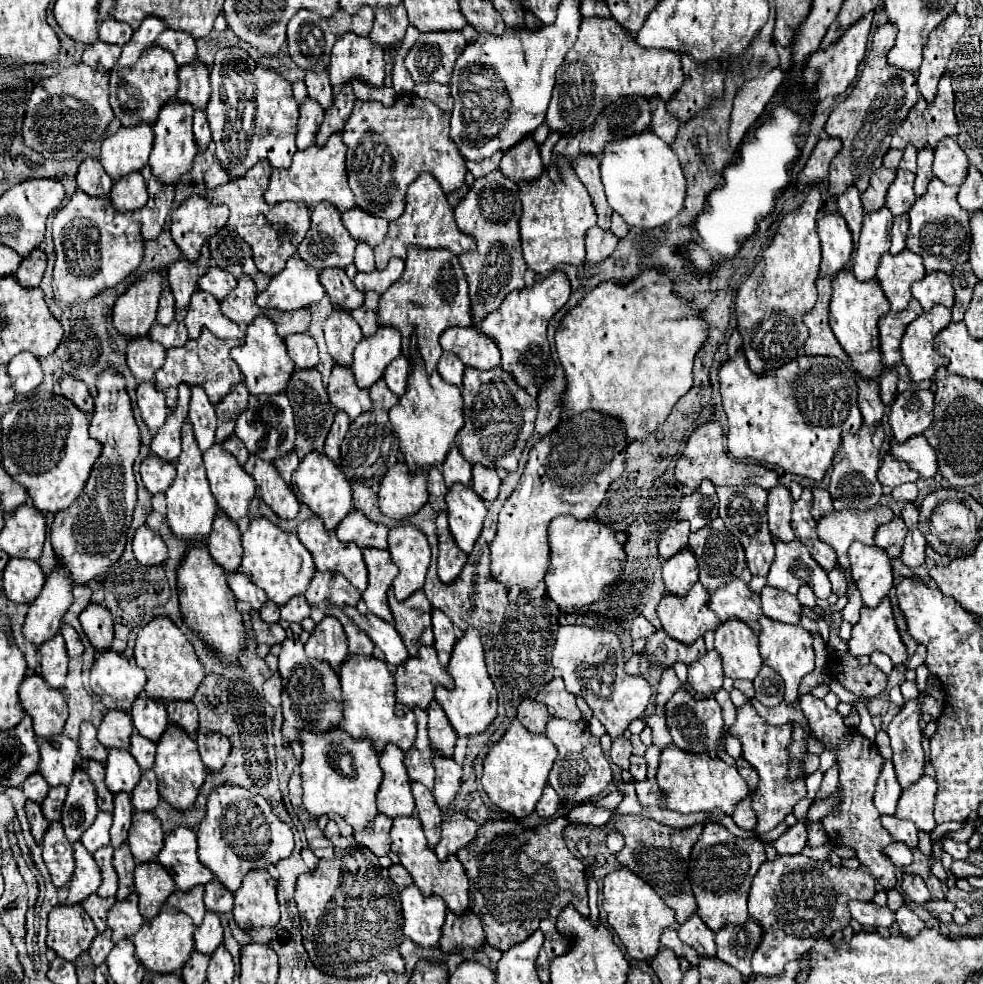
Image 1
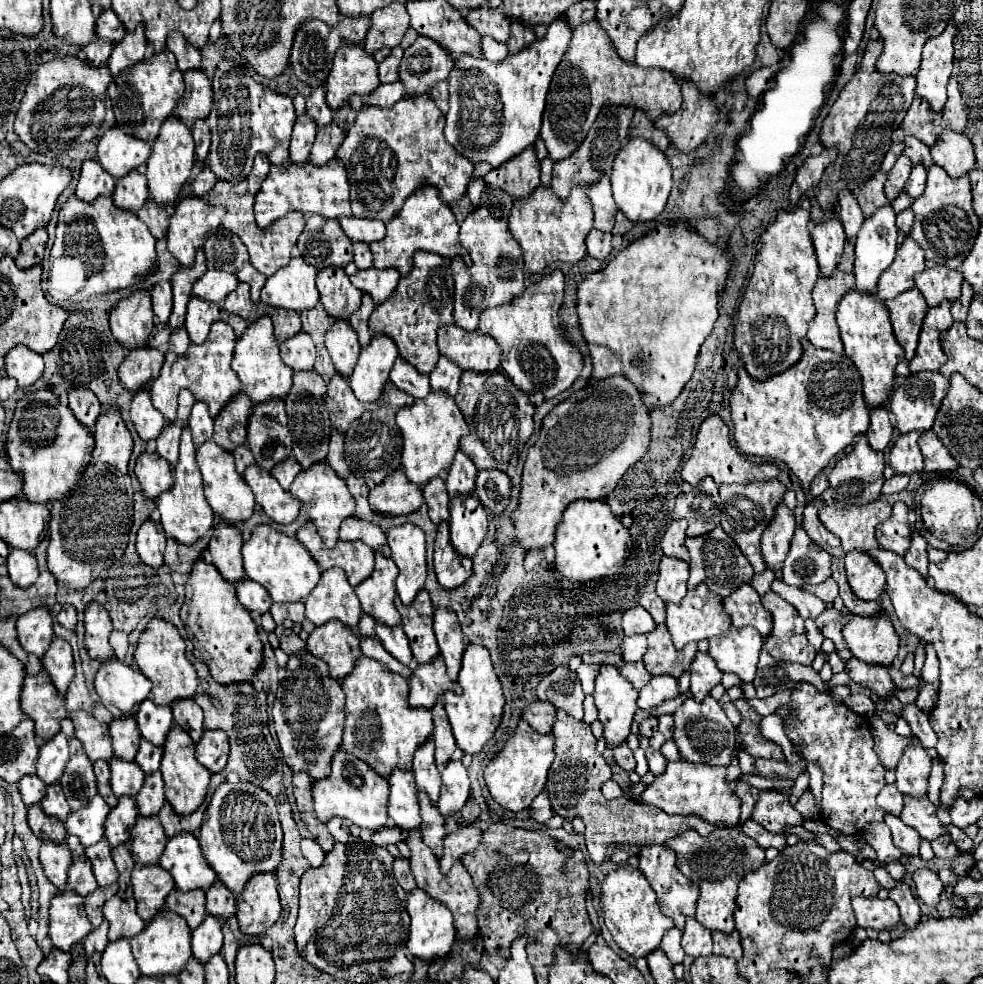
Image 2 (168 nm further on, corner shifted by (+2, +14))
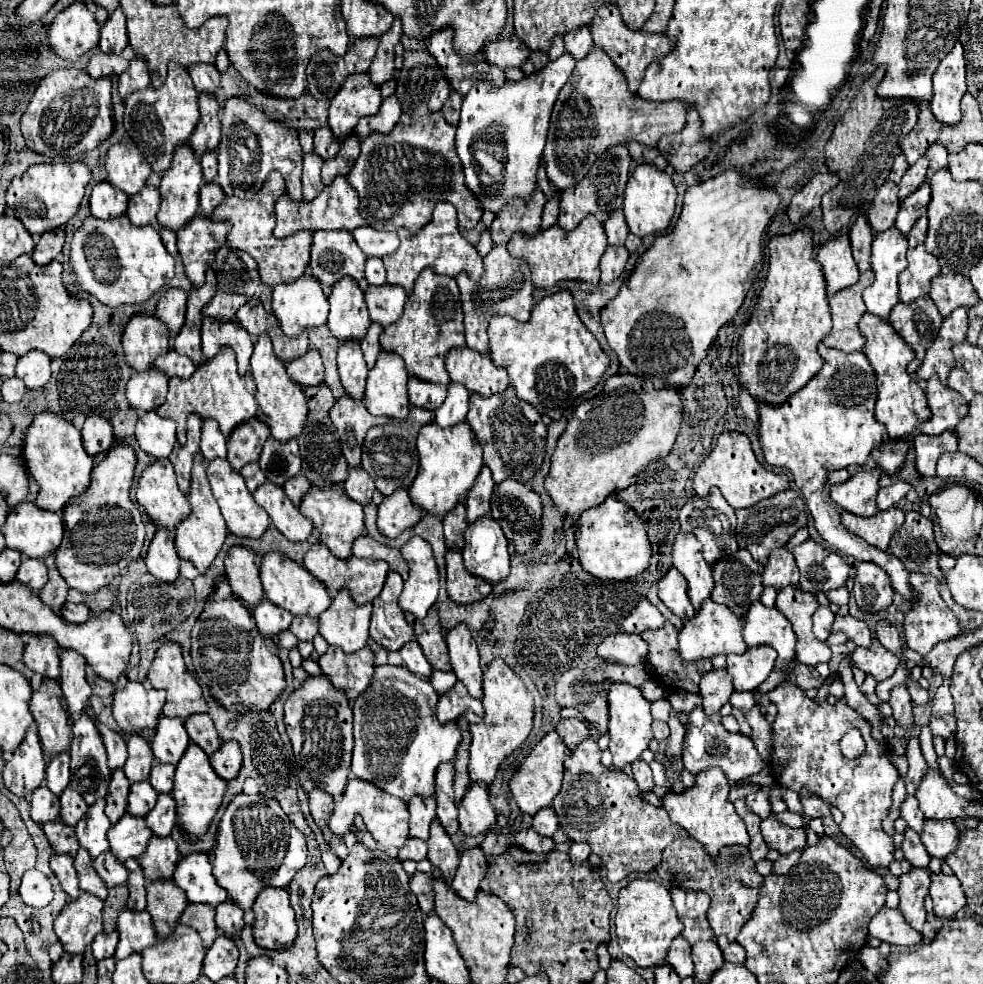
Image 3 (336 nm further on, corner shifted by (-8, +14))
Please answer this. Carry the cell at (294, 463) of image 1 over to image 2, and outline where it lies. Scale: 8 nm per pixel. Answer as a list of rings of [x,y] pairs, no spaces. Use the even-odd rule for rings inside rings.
[[[287,457],[287,459],[283,459],[281,463],[277,463],[271,473],[273,473],[273,477],[281,483],[281,487],[283,487],[285,491],[289,491],[289,485],[293,483],[293,479],[297,477],[299,471],[301,471],[301,465],[297,463],[297,459]]]

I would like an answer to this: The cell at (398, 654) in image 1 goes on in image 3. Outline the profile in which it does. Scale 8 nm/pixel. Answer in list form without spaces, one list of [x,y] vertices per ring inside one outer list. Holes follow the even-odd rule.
[[[411,641],[409,645],[405,645],[405,649],[401,649],[399,653],[401,653],[401,657],[403,657],[403,665],[405,665],[411,673],[421,675],[421,677],[425,677],[425,679],[431,677],[433,667],[425,661],[425,655],[423,655],[421,647],[417,645],[417,641]]]

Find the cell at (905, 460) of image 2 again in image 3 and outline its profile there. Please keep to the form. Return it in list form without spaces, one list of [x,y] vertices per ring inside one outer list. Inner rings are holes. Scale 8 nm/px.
[[[945,431],[941,435],[917,433],[913,445],[917,455],[917,471],[921,475],[935,475],[937,459],[947,451],[957,451],[957,435],[955,431]]]

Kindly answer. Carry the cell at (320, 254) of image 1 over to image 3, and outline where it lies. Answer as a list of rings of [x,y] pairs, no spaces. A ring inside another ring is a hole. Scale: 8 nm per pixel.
[[[313,233],[311,275],[329,291],[343,277],[361,281],[365,277],[365,253],[357,249],[351,233]]]

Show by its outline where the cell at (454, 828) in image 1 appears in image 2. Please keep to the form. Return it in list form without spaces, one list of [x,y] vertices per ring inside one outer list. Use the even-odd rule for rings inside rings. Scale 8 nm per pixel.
[[[461,823],[455,833],[445,835],[445,839],[443,839],[443,857],[441,857],[441,871],[445,873],[447,869],[451,869],[453,861],[461,859],[463,853],[475,851],[475,847],[481,843],[481,839],[483,839],[483,831],[475,823],[469,823],[469,825]]]

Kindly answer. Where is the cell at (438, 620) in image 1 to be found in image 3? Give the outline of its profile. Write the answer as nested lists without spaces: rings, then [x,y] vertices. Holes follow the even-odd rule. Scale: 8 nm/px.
[[[465,625],[457,629],[449,629],[447,633],[447,647],[449,647],[449,663],[457,679],[467,687],[467,691],[475,697],[483,697],[483,669],[477,653],[477,645]]]

